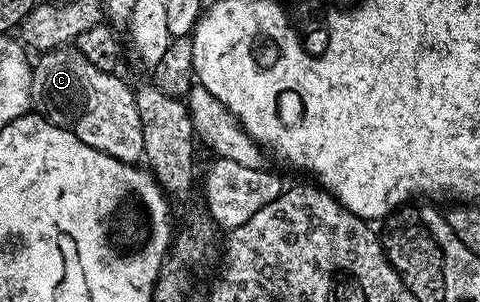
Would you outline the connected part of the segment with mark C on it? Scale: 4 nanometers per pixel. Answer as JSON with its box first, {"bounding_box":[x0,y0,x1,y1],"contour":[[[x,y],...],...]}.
{"bounding_box":[30,49,144,164],"contour":[[[76,49],[47,51],[39,54],[37,59],[33,64],[30,90],[30,101],[37,114],[58,127],[69,128],[76,137],[80,137],[80,141],[84,141],[84,145],[108,153],[120,161],[137,164],[143,158],[144,129],[140,129],[140,113],[134,100],[135,88],[129,87],[121,79],[121,74],[104,73],[104,69],[96,69],[96,65],[92,65],[92,61],[88,61],[88,57],[84,57]]]}

